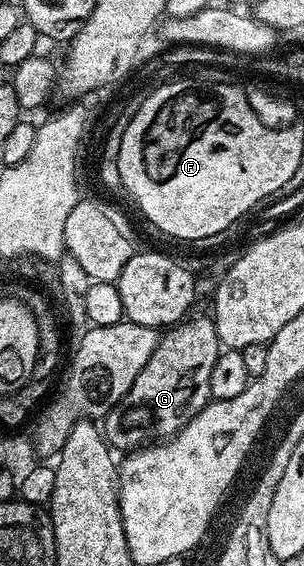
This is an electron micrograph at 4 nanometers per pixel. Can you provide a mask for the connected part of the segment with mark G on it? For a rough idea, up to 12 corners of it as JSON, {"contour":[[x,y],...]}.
{"contour":[[213,318],[159,338],[104,416],[111,448],[175,435],[210,399]]}

